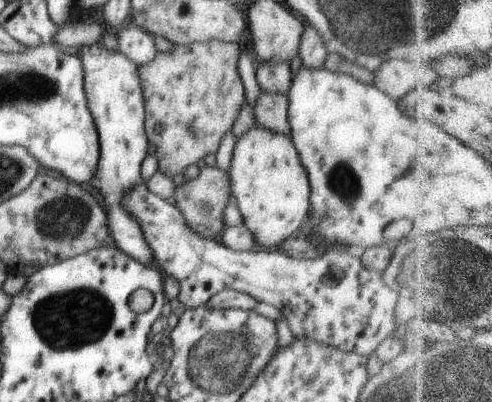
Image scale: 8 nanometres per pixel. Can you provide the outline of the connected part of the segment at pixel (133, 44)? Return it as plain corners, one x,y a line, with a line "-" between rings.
137,25
120,29
116,41
119,51
137,66
148,65
156,57
154,36

